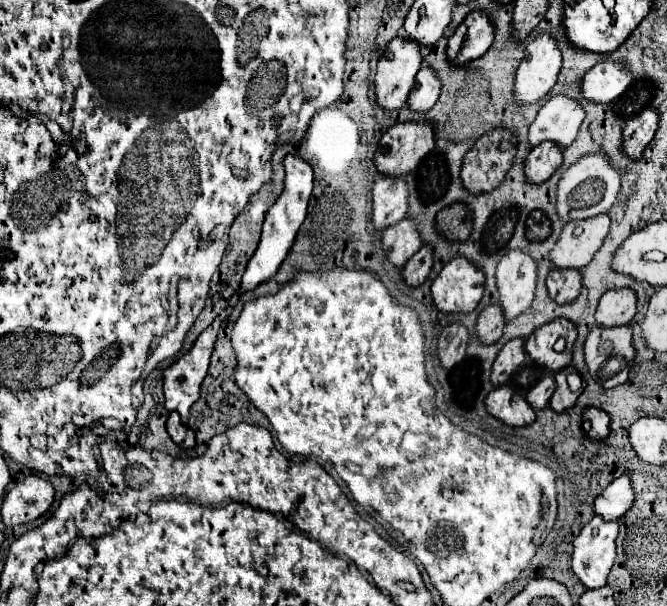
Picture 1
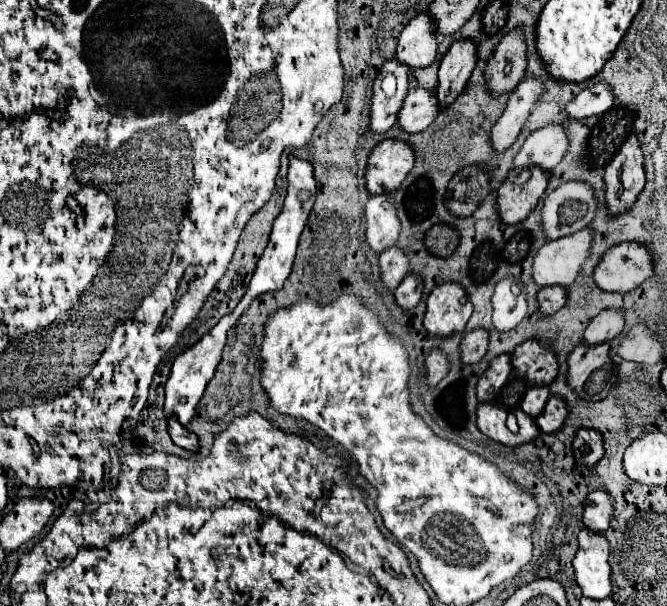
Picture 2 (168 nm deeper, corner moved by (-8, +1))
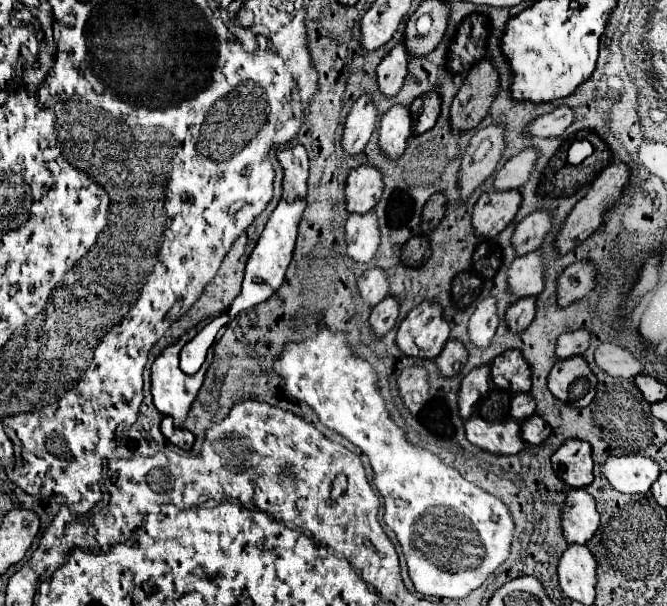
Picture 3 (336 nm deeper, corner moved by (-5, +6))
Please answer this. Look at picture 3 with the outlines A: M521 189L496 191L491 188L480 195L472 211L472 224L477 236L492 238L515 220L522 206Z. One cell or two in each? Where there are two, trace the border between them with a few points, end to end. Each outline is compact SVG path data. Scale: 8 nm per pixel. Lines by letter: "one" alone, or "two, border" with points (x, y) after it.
A: one

